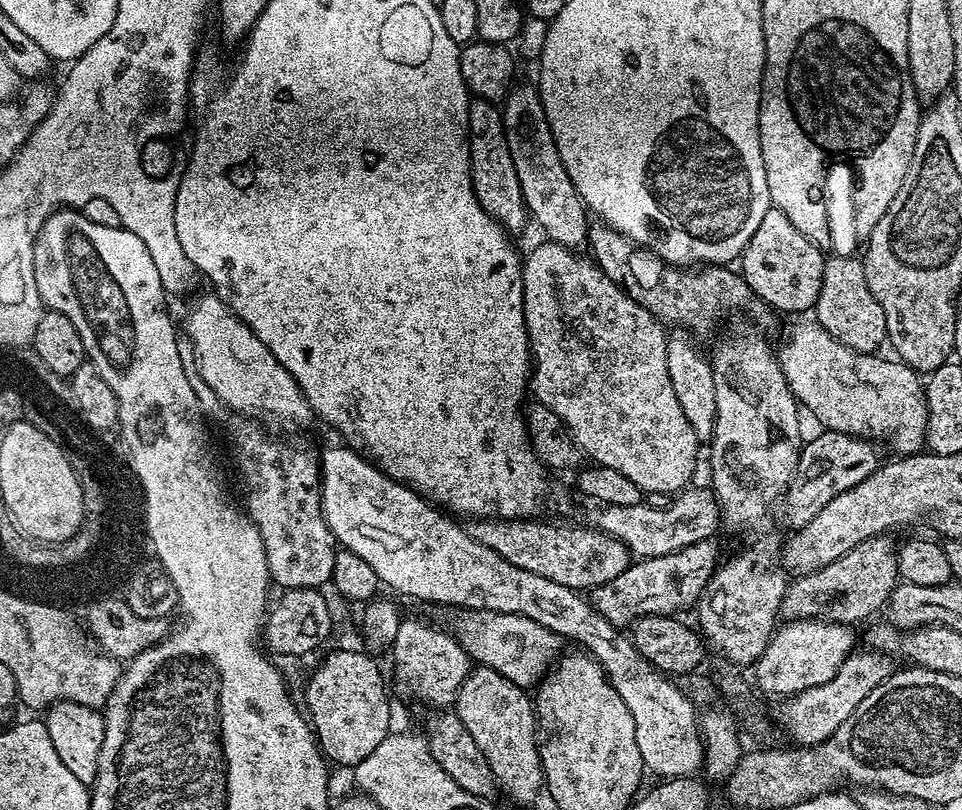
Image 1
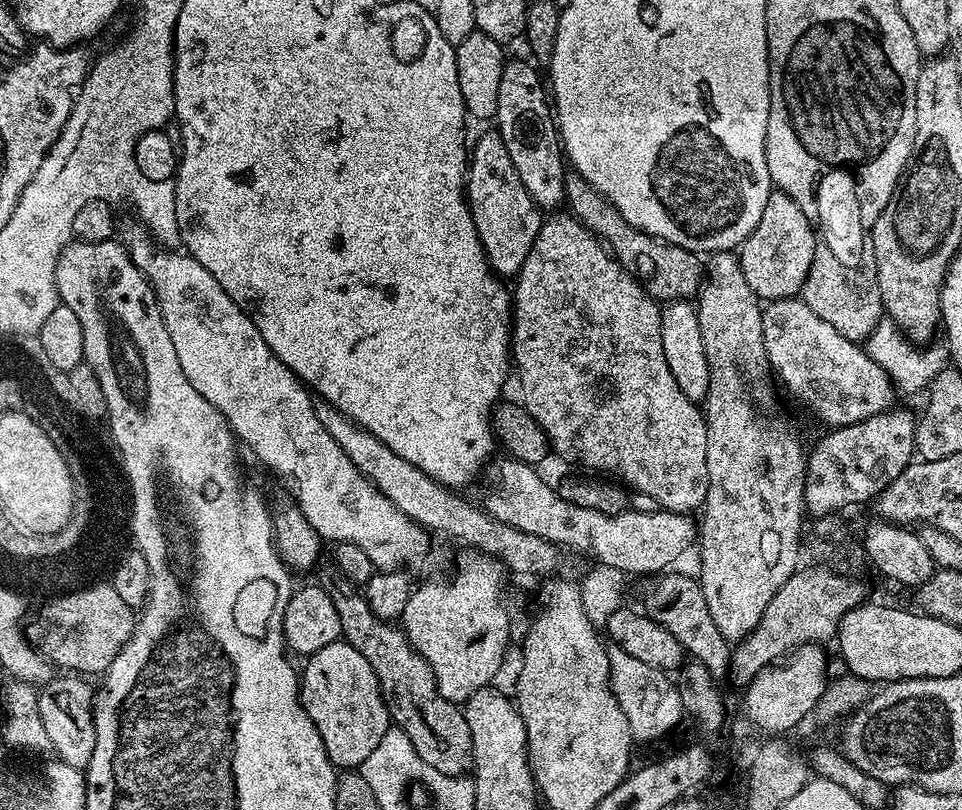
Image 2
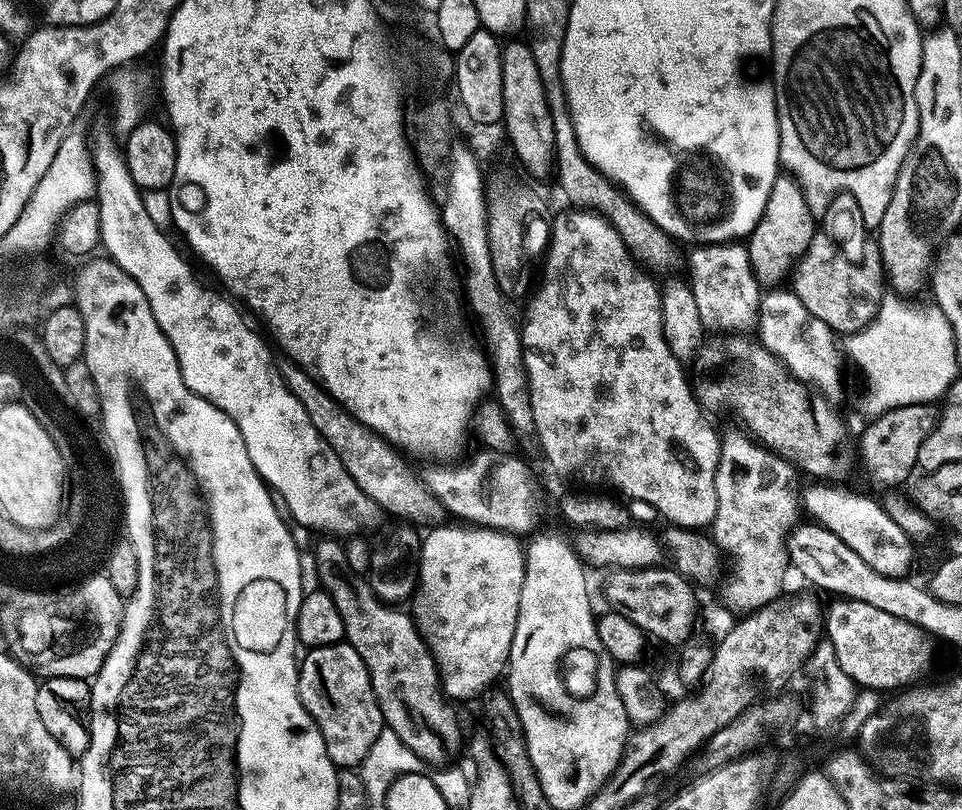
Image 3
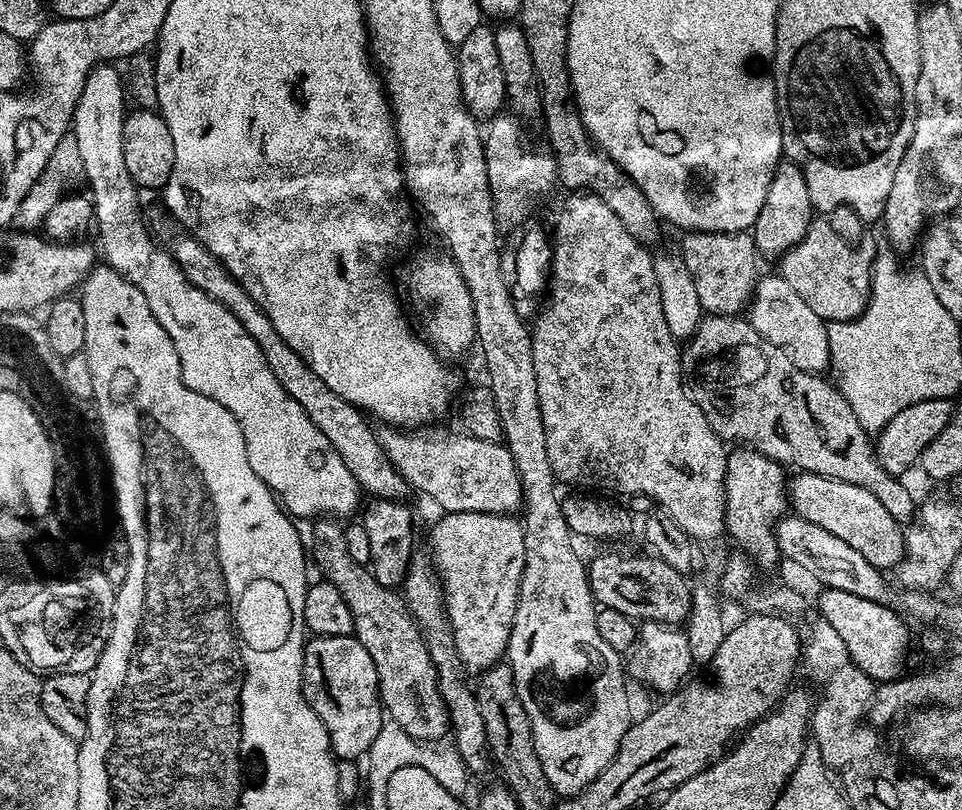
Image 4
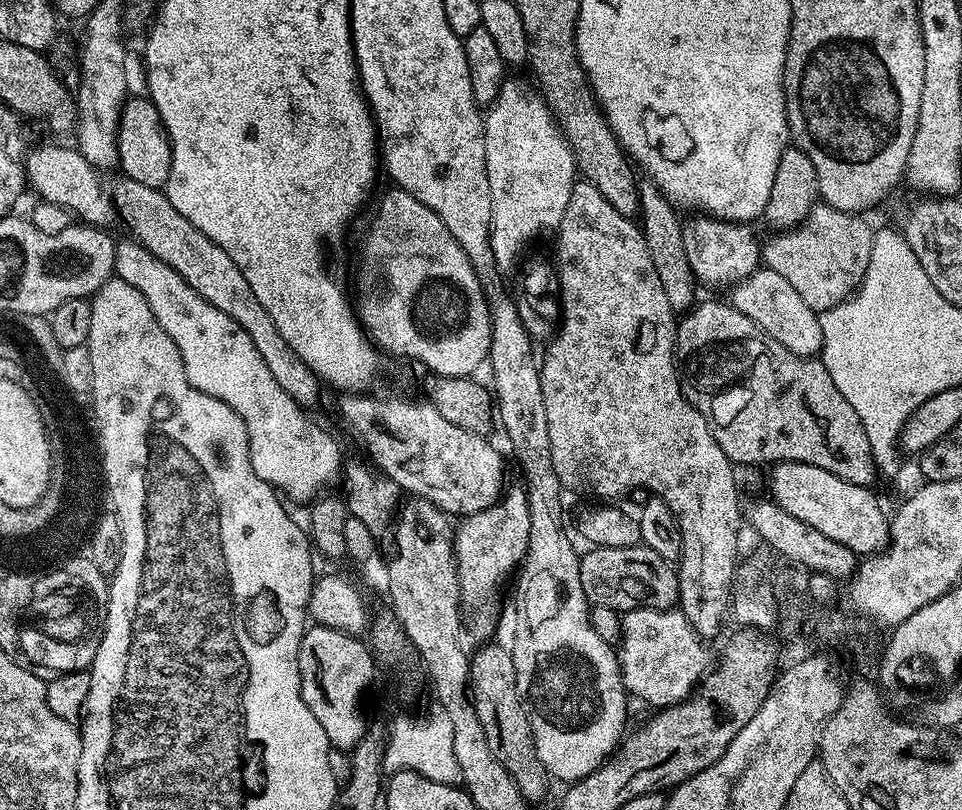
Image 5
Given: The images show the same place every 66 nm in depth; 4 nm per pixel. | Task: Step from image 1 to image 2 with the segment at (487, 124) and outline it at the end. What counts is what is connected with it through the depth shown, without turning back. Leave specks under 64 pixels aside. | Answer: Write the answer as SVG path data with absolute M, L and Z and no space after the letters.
M491 131L480 137L471 147L465 197L478 230L480 244L487 254L489 267L499 277L512 278L525 264L544 216L523 186L499 131Z

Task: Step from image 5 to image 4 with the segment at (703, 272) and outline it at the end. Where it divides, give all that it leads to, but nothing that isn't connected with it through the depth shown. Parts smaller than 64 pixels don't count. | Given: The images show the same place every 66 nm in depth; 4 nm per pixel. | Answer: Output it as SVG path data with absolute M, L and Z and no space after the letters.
M747 231L742 232L690 232L683 237L682 257L690 274L705 313L714 316L735 316L745 311L756 287L758 271L756 243Z

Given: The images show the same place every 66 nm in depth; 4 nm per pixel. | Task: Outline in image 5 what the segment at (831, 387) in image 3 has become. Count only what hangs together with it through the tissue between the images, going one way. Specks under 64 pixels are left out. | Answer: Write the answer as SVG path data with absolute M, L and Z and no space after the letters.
M761 266L739 281L731 292L732 307L749 316L772 340L782 342L786 350L799 356L815 357L819 353L820 317L810 306L806 306L806 302L802 302L798 290L794 290L782 274L774 274L774 270Z

